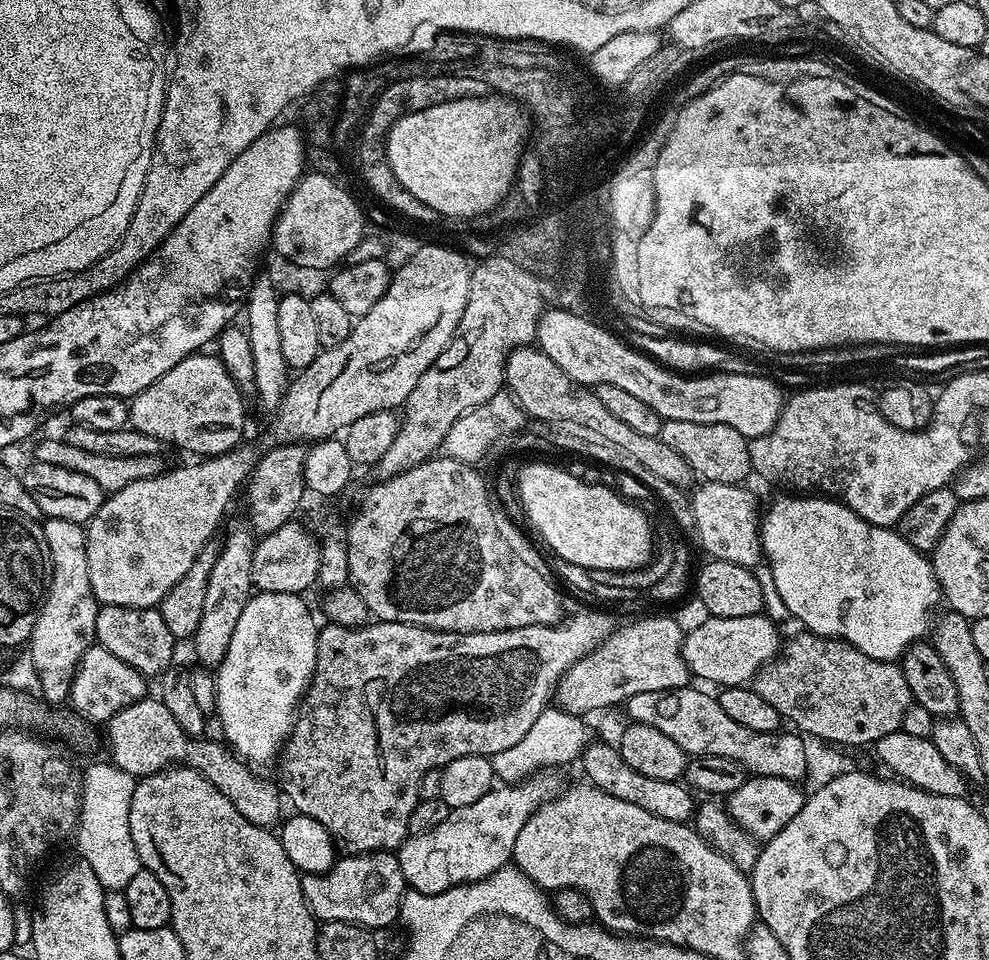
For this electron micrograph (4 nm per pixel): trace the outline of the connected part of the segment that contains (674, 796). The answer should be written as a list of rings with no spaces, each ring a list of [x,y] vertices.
[[[592,742],[582,755],[584,772],[588,775],[587,783],[593,788],[600,788],[606,794],[614,794],[622,802],[631,802],[633,806],[642,806],[657,818],[666,818],[666,822],[688,824],[696,815],[697,797],[687,783],[680,780],[663,781],[662,778],[646,778],[646,774],[638,774],[634,766],[626,766],[620,757],[619,747]]]

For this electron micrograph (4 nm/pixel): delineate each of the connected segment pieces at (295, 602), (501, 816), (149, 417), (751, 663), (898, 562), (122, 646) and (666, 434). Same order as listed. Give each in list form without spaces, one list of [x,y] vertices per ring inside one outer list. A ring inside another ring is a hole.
[[[257,591],[246,602],[242,609],[242,614],[238,618],[238,626],[234,626],[234,634],[230,634],[230,646],[226,646],[226,654],[222,662],[214,672],[216,681],[216,711],[215,719],[220,719],[220,728],[224,731],[222,735],[223,743],[227,744],[241,760],[255,766],[257,769],[264,770],[267,764],[272,764],[281,759],[284,744],[288,736],[292,733],[292,727],[296,724],[296,717],[302,707],[304,693],[308,690],[308,685],[312,683],[312,675],[316,672],[316,637],[318,635],[318,623],[312,617],[312,612],[308,609],[308,604],[304,601],[305,597],[300,594],[274,594],[273,592]]]
[[[541,770],[523,783],[493,787],[478,802],[451,809],[446,822],[434,826],[434,830],[409,836],[398,849],[405,885],[413,892],[433,896],[460,884],[478,882],[505,867],[512,859],[512,847],[522,826],[544,801],[557,795],[561,784],[555,774]]]
[[[201,350],[187,356],[178,366],[174,366],[158,382],[146,386],[137,396],[130,400],[130,424],[133,429],[150,438],[158,438],[161,445],[173,444],[176,448],[185,448],[193,452],[193,457],[207,458],[231,452],[241,443],[240,435],[244,432],[244,399],[245,393],[234,378],[227,372],[219,355],[207,356]]]
[[[767,614],[746,618],[708,616],[697,628],[688,628],[683,645],[685,664],[691,675],[720,688],[739,688],[756,675],[782,651],[781,630]]]
[[[823,494],[780,495],[784,496],[778,497],[768,509],[763,509],[760,521],[760,546],[763,559],[774,574],[778,594],[782,594],[782,602],[786,602],[786,610],[789,611],[793,621],[797,620],[798,623],[804,624],[800,626],[816,636],[825,636],[827,640],[844,640],[850,646],[862,650],[862,654],[870,654],[870,658],[893,662],[899,661],[909,647],[917,641],[923,641],[929,635],[934,624],[932,611],[942,604],[942,593],[940,582],[932,569],[932,561],[925,553],[914,550],[914,546],[910,546],[910,542],[906,542],[906,538],[902,538],[896,528],[883,528],[866,522],[866,518],[862,518],[854,510],[847,508],[839,498],[829,498]]]
[[[109,604],[101,606],[98,610],[96,643],[110,650],[114,658],[122,658],[126,666],[134,666],[134,670],[141,672],[145,678],[159,677],[161,672],[173,667],[172,655],[178,647],[178,641],[166,627],[166,621],[162,619],[159,607],[131,608]]]
[[[666,420],[660,425],[659,437],[662,442],[666,442],[666,446],[670,446],[672,450],[678,450],[678,454],[686,458],[693,473],[701,481],[743,485],[744,479],[753,475],[752,459],[748,449],[749,437],[738,434],[734,426]]]

